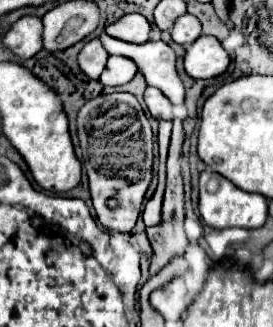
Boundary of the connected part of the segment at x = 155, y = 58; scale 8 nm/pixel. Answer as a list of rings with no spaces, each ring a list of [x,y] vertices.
[[[99,34],[99,40],[109,56],[131,58],[137,66],[137,72],[143,74],[147,86],[159,88],[173,104],[185,102],[185,88],[175,70],[175,52],[163,40],[131,44],[117,38]]]

